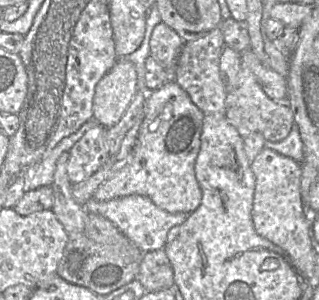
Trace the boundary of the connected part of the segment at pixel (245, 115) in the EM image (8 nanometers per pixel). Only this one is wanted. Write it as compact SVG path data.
M248 48L241 52L240 71L236 88L227 93L225 100L225 118L236 128L242 138L251 133L261 133L266 141L280 142L291 131L294 123L293 113L287 98L284 101L270 99L256 81L254 67L262 64L255 53Z

